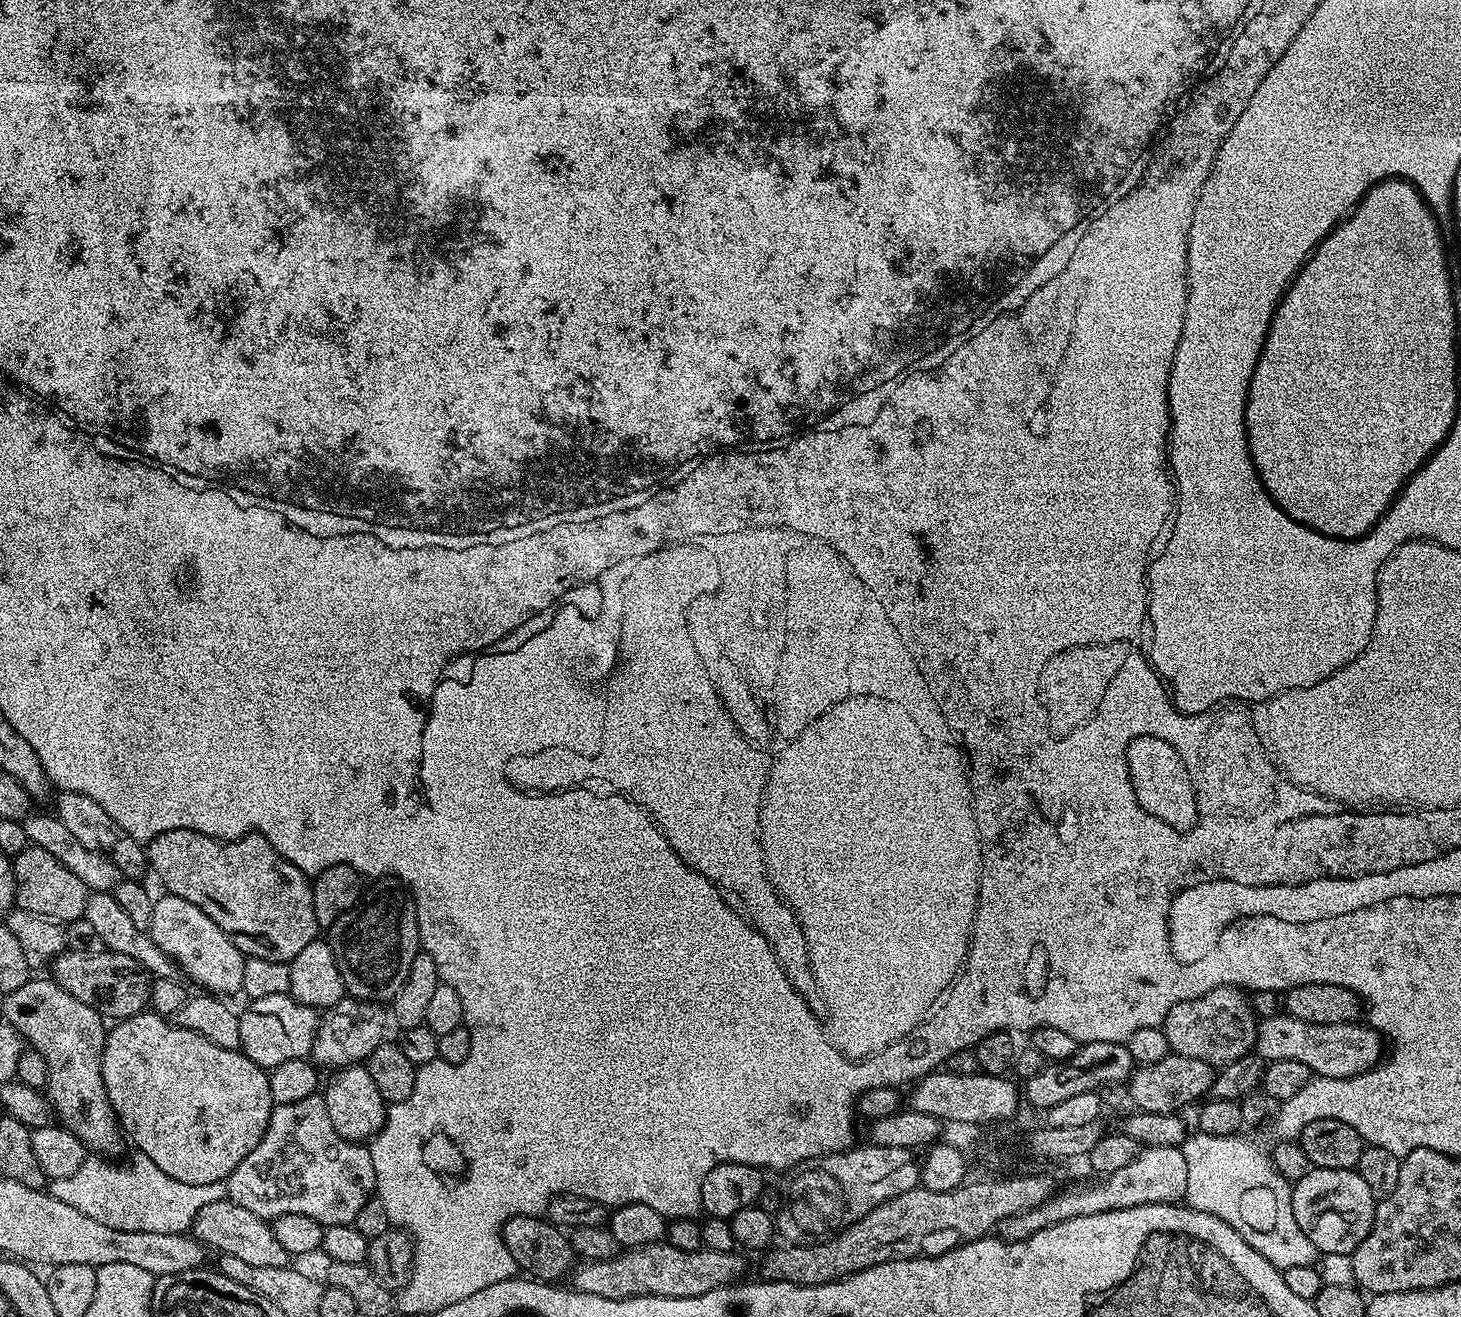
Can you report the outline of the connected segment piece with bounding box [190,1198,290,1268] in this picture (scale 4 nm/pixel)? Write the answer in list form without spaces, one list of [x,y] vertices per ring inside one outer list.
[[[225,1198],[202,1206],[202,1210],[198,1210],[198,1216],[194,1218],[190,1232],[205,1249],[217,1248],[217,1253],[242,1258],[242,1262],[250,1262],[250,1266],[289,1267],[289,1254],[282,1248],[278,1238],[274,1238],[271,1223],[246,1210],[246,1206],[238,1206],[233,1200]]]

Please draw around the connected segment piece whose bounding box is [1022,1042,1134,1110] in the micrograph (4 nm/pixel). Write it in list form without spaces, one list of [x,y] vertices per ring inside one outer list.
[[[1090,1042],[1080,1044],[1074,1054],[1065,1060],[1053,1060],[1045,1063],[1036,1076],[1031,1076],[1023,1085],[1022,1096],[1036,1108],[1049,1110],[1076,1094],[1095,1092],[1106,1082],[1125,1082],[1132,1075],[1134,1065],[1130,1058],[1127,1043]]]

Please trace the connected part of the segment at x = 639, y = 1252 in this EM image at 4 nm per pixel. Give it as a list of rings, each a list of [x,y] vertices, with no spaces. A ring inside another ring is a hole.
[[[661,1242],[645,1248],[621,1251],[619,1256],[609,1260],[589,1260],[581,1263],[571,1273],[570,1284],[577,1292],[598,1294],[598,1298],[611,1300],[625,1300],[635,1296],[698,1298],[702,1294],[710,1294],[710,1290],[726,1288],[730,1284],[743,1281],[743,1258],[745,1259],[736,1250],[723,1252],[706,1247],[698,1250],[678,1250],[667,1242]]]

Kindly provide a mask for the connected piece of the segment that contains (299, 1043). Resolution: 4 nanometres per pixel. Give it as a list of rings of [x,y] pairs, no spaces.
[[[270,994],[270,998],[258,998],[247,1006],[245,1012],[239,1013],[239,1051],[249,1056],[259,1068],[271,1070],[293,1058],[311,1057],[318,1023],[317,1009],[298,1002],[291,994]]]

